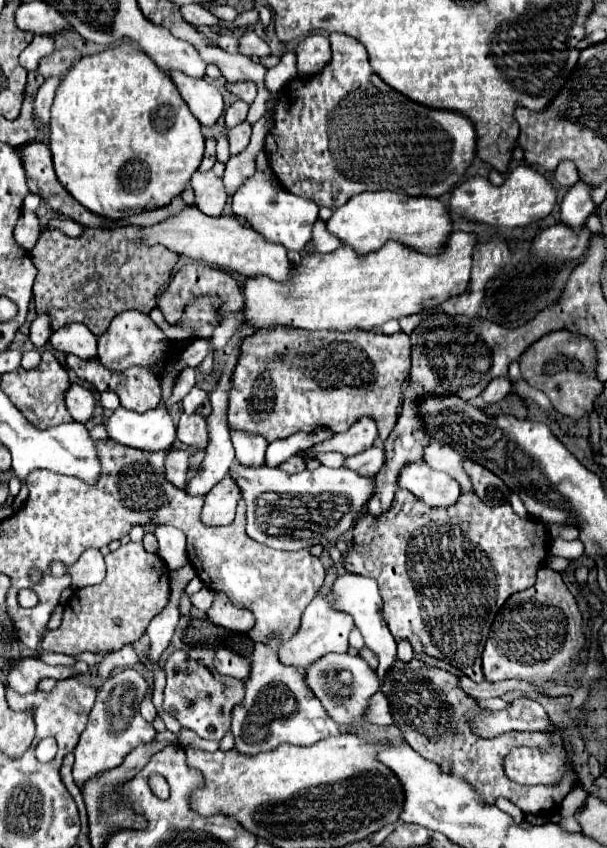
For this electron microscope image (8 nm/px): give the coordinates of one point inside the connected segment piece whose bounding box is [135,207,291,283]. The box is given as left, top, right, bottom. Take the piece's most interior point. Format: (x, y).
(224, 241)

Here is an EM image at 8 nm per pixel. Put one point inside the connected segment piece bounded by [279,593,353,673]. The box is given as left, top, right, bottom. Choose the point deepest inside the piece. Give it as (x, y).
(322, 630)

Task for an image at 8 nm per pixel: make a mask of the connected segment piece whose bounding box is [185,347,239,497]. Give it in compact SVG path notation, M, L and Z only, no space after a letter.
M239 347L229 355L223 371L221 371L221 377L217 381L217 387L213 389L213 393L209 395L211 399L211 405L213 405L213 413L211 417L207 417L207 423L209 423L209 447L205 451L205 459L201 463L201 467L191 475L191 481L187 483L185 487L185 493L191 493L191 497L203 497L207 495L231 469L233 461L235 461L235 451L233 451L233 445L231 445L231 437L229 437L229 427L227 427L227 395L229 395L229 377L233 373L233 367L237 363L237 357L239 357Z

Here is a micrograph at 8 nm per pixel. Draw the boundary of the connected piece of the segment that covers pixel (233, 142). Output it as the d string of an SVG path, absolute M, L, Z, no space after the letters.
M247 121L235 125L233 129L223 129L229 145L231 145L231 155L239 155L241 151L245 151L245 147L249 145L249 137L251 137L251 125Z

